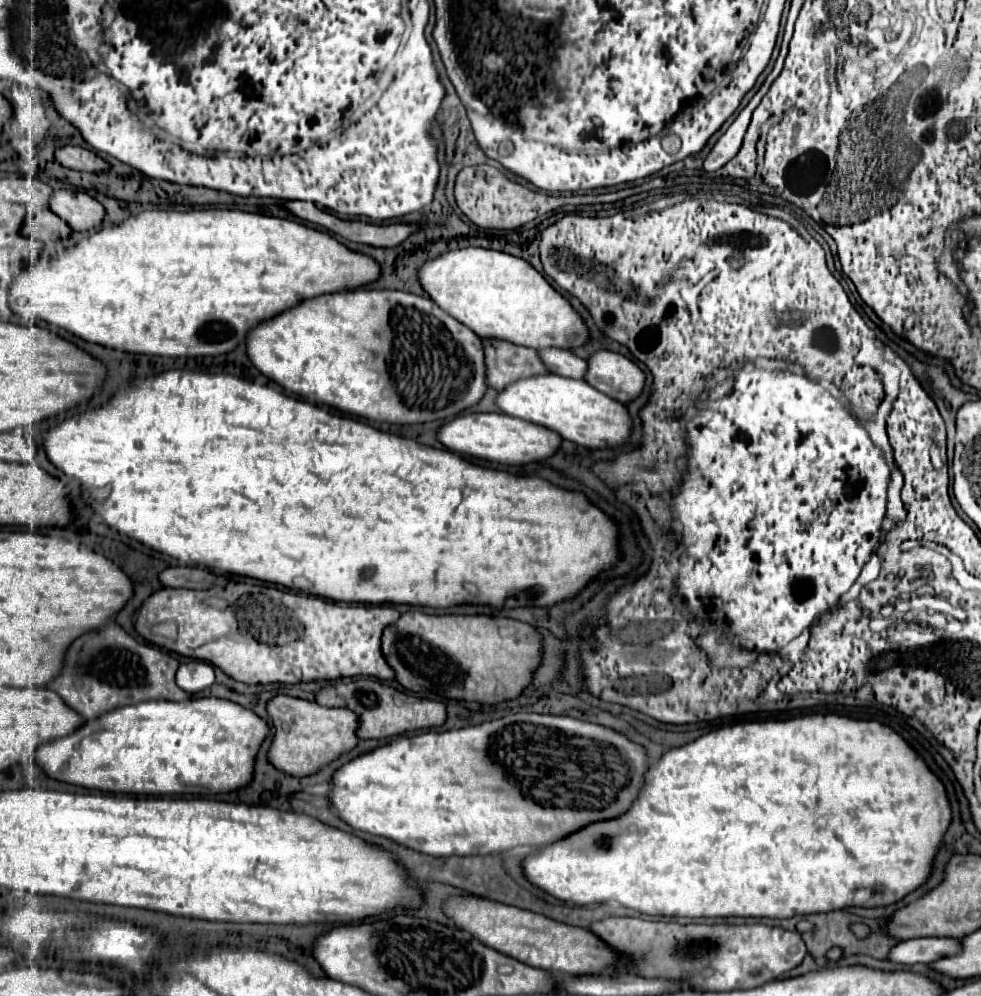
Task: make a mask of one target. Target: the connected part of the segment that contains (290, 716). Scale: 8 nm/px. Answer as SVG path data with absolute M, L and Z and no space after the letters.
M274 695L266 703L266 711L276 729L268 749L268 761L284 773L296 777L312 775L322 765L334 761L338 755L350 751L358 743L358 717L350 709L320 707L316 701L304 701L290 695Z

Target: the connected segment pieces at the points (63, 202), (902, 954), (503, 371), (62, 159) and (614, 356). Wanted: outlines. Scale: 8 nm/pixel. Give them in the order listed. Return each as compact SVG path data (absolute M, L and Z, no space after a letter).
M56 189L48 201L48 209L64 219L74 231L86 231L102 223L104 207L84 191Z
M922 937L922 939L908 939L898 943L890 949L888 961L900 963L900 965L916 965L916 963L930 963L944 955L954 955L956 949L960 949L958 939L934 939L934 937Z
M480 339L484 347L484 363L486 363L486 385L500 391L508 385L508 381L516 381L520 377L548 373L542 361L536 355L536 349L512 345L502 339Z
M60 145L54 151L54 159L68 167L68 169L76 169L76 171L104 171L108 165L92 151L84 149L84 147L74 147L74 145Z
M600 349L590 355L584 381L590 383L594 389L610 395L612 399L624 403L640 393L644 375L638 365L624 355Z

